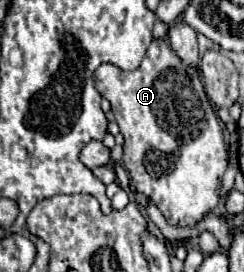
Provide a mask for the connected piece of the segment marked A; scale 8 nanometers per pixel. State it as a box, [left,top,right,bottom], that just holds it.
[95,38,227,226]

